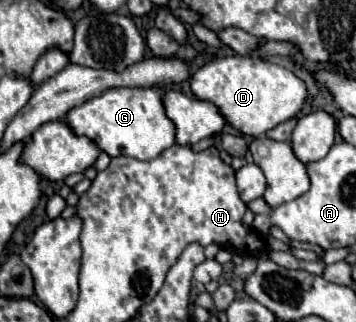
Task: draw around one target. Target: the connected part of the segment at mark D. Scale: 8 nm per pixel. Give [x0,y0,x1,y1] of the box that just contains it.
[192,56,306,136]

